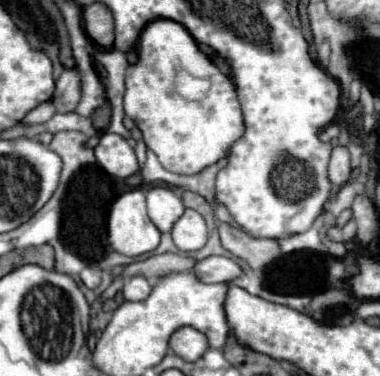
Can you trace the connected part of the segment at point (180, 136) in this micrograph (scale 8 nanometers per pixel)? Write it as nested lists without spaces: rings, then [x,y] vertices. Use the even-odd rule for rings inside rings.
[[[155,19],[141,31],[137,53],[137,63],[127,67],[125,75],[125,115],[137,123],[147,147],[159,157],[161,165],[173,173],[195,175],[225,157],[227,149],[243,135],[241,107],[231,81],[213,65],[213,61],[205,53],[201,53],[189,31],[177,21]],[[177,69],[189,73],[187,89],[175,89],[173,77]]]

